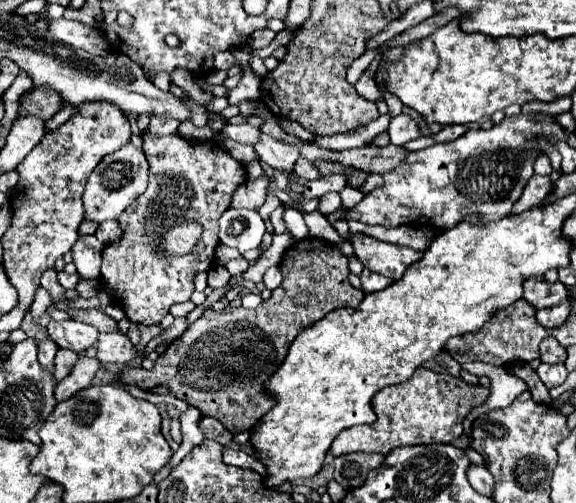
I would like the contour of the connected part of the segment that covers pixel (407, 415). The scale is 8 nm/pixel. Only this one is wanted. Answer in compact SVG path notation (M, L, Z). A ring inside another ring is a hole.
M419 367L415 375L405 383L391 385L391 387L385 387L383 391L377 391L371 403L377 415L375 423L343 429L335 437L329 451L335 457L347 455L353 451L387 455L391 449L399 445L451 443L453 439L463 435L463 419L471 413L471 409L481 407L487 397L489 397L489 389L481 385L469 385L459 377L435 373L431 369Z

